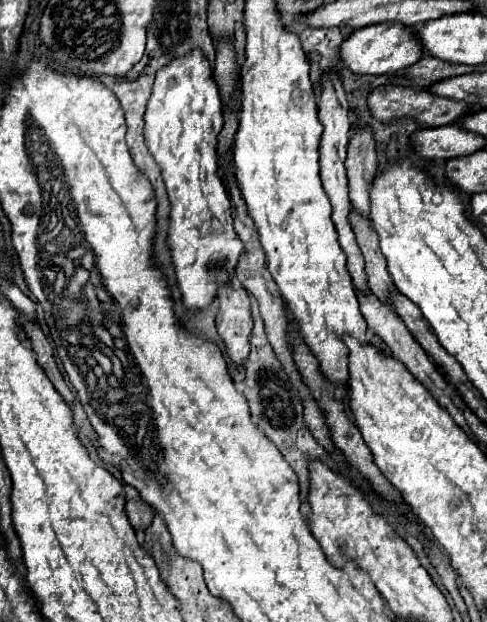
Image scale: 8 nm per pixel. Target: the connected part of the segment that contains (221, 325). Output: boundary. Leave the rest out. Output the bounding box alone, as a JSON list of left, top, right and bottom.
[215,288,253,366]

